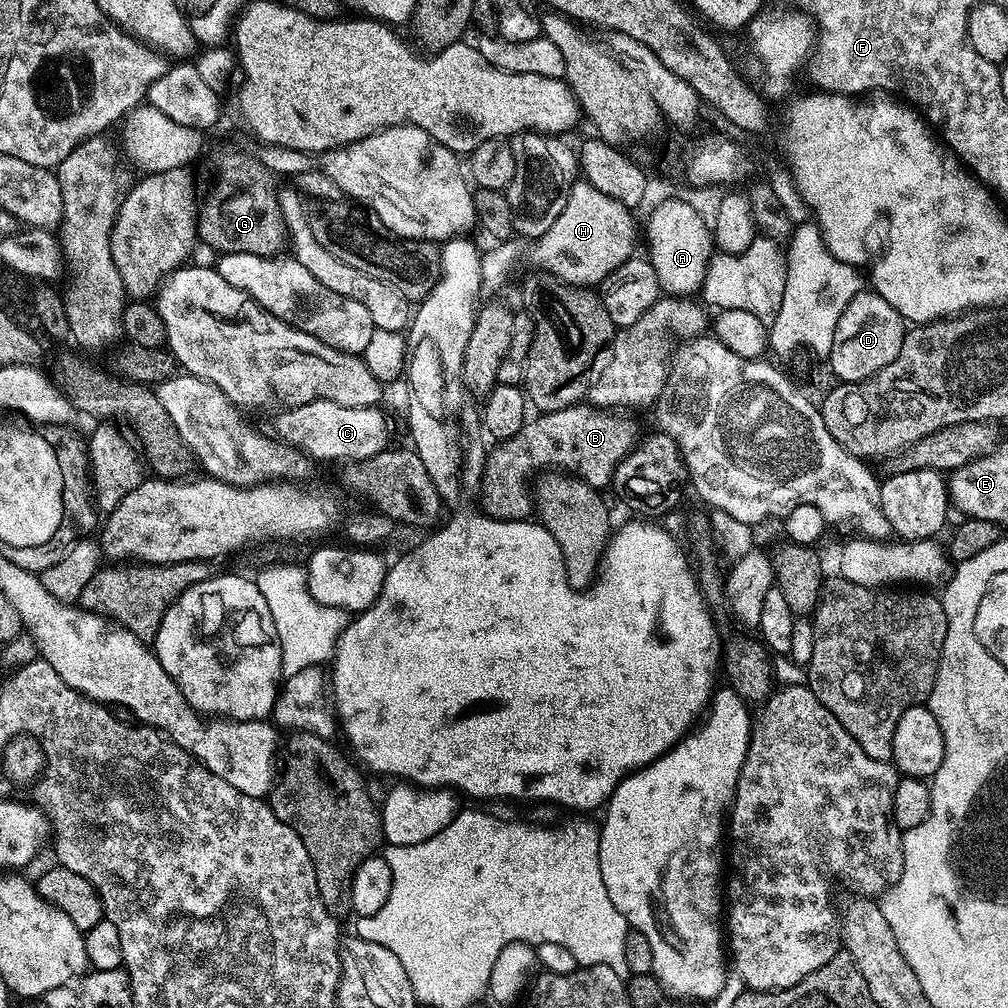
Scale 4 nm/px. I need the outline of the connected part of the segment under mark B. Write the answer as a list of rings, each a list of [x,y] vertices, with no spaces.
[[[587,402],[571,404],[557,412],[546,412],[537,415],[537,420],[529,419],[514,434],[514,438],[497,443],[496,449],[491,449],[487,457],[482,481],[482,508],[493,520],[527,520],[534,512],[534,484],[532,475],[535,472],[543,473],[545,470],[559,470],[564,474],[571,474],[578,481],[589,484],[597,490],[611,485],[616,479],[618,466],[638,443],[636,428],[628,414],[621,414],[616,410],[597,408]]]

